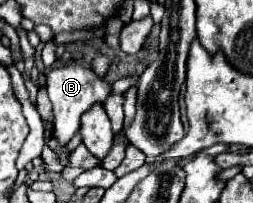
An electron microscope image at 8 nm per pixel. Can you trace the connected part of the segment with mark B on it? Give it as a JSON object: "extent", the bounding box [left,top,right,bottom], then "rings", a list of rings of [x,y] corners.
{"extent":[46,64,112,146],"rings":[[[64,64],[58,68],[52,68],[46,74],[48,84],[48,96],[54,104],[54,124],[56,124],[56,138],[60,146],[66,146],[68,140],[78,132],[80,128],[80,116],[92,108],[96,102],[104,102],[112,90],[112,84],[94,76],[92,70],[84,68],[82,64]]]}

